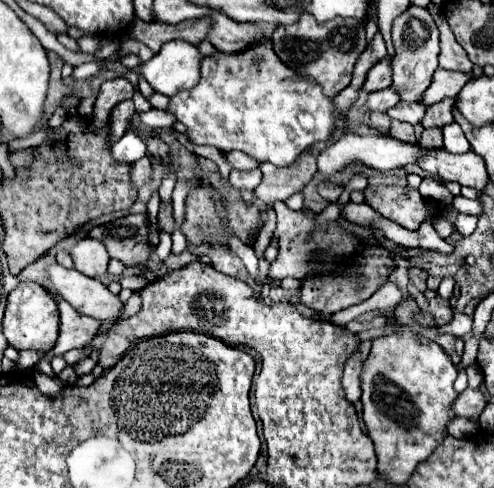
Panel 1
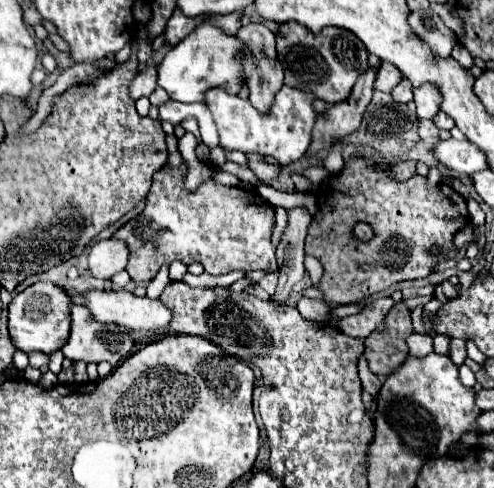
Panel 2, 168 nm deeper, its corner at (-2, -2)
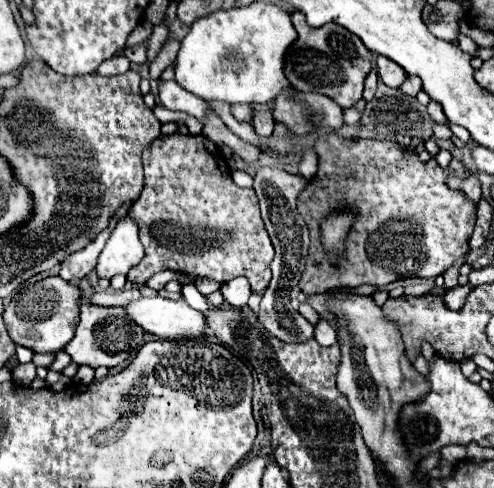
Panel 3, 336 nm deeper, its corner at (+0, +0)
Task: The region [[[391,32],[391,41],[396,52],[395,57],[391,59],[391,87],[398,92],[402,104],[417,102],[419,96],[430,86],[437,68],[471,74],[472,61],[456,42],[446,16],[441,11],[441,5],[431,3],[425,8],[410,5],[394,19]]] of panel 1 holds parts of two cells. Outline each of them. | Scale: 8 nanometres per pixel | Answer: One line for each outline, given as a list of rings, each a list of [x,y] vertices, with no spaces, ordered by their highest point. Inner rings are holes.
[[[431,3],[426,6],[426,10],[434,19],[439,31],[439,68],[471,74],[472,61],[468,59],[462,46],[456,42],[456,37],[448,25],[446,16],[441,11],[441,5]]]
[[[410,5],[406,11],[394,19],[391,41],[395,57],[391,59],[392,85],[398,92],[401,103],[417,102],[419,96],[430,86],[433,74],[439,68],[439,31],[428,10]]]

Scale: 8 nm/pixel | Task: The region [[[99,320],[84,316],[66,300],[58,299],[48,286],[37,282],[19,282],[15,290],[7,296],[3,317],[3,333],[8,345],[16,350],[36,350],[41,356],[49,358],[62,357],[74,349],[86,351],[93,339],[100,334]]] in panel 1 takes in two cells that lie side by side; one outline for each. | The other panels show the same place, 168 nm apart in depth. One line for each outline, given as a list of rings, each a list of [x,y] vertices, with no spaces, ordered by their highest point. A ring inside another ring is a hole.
[[[19,282],[15,290],[7,296],[3,317],[3,333],[8,345],[16,350],[36,350],[41,356],[50,352],[59,336],[60,315],[55,297],[48,286],[37,282]]]
[[[58,299],[57,306],[60,315],[58,340],[50,352],[43,354],[50,361],[55,357],[62,357],[70,350],[86,351],[87,346],[92,344],[101,331],[99,320],[84,316],[66,300]]]

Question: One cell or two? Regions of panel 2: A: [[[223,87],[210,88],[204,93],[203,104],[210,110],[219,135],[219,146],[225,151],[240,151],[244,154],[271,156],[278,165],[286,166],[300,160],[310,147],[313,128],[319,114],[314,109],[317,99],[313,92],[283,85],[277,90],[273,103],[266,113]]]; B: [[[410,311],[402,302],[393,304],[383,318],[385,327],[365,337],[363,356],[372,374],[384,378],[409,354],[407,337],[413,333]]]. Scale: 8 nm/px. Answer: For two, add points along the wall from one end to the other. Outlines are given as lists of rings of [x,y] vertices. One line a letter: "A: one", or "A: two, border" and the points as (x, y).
A: one
B: one

